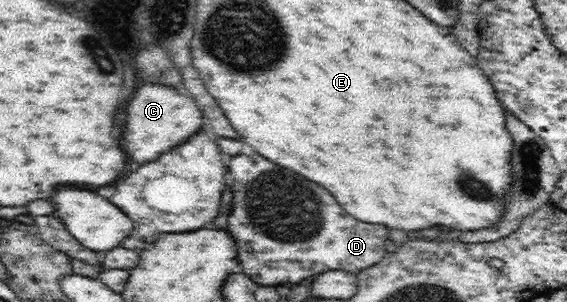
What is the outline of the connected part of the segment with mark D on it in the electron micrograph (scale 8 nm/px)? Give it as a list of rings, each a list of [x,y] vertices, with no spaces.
[[[258,153],[252,157],[236,155],[232,158],[230,173],[234,177],[234,205],[228,217],[228,231],[238,241],[244,273],[256,284],[278,286],[280,283],[300,283],[328,269],[344,269],[356,275],[358,271],[380,263],[387,254],[384,241],[389,239],[389,231],[386,225],[354,219],[324,187],[264,159]]]

